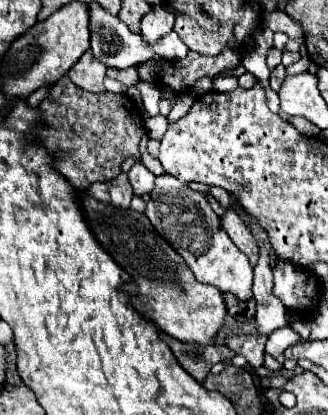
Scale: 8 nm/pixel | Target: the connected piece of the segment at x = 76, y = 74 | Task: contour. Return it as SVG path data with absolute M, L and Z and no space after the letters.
M86 50L82 54L82 58L76 62L76 66L72 66L68 70L68 78L80 86L82 90L88 90L88 92L94 92L94 94L100 94L104 92L104 72L106 72L106 66L94 58L90 54L90 50Z

